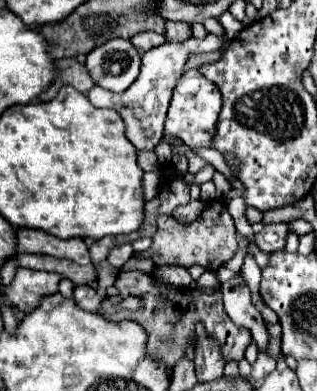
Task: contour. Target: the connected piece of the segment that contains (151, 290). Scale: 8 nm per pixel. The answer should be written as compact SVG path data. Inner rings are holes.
M131 270L131 272L119 272L117 280L115 280L115 288L119 290L119 296L113 298L105 298L103 306L99 310L101 316L105 316L105 320L123 320L123 318L131 318L137 324L141 324L147 332L147 344L145 344L145 352L157 360L163 362L169 370L173 370L173 366L185 356L185 348L187 346L195 346L197 344L197 336L195 336L195 324L203 322L207 334L219 342L221 346L221 354L225 362L241 362L245 358L245 348L251 344L251 336L249 330L235 326L225 308L223 308L223 296L221 292L201 292L199 298L193 296L193 290L185 290L185 288L177 288L177 286L167 286L167 284L157 284L155 278L151 274L139 272L139 270ZM129 294L137 294L143 298L143 308L137 312L113 312L113 304L117 304L119 300L123 300Z

